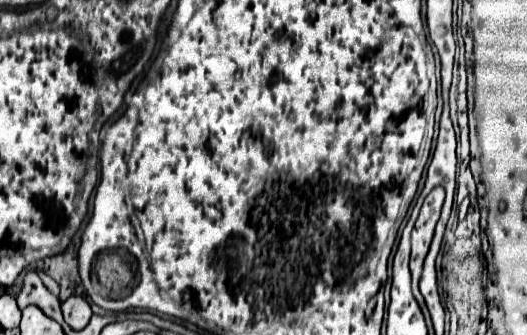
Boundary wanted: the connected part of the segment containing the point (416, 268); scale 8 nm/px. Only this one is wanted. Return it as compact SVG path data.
M435 187L425 197L421 213L417 217L417 223L415 223L413 231L411 231L411 275L413 275L413 289L419 289L417 281L421 279L423 261L425 261L425 255L427 255L431 239L433 239L433 231L435 231L435 223L439 219L439 213L441 213L443 199L445 199L445 191L441 187Z

